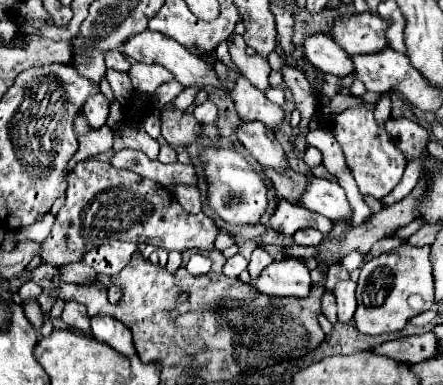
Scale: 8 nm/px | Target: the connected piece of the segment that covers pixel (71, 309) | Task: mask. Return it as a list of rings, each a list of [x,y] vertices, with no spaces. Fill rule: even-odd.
[[[65,301],[61,319],[69,327],[73,327],[73,329],[77,329],[81,333],[87,333],[89,331],[89,315],[87,315],[85,307],[81,303],[77,303],[77,301]]]

